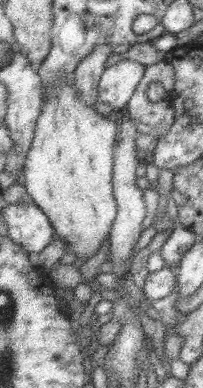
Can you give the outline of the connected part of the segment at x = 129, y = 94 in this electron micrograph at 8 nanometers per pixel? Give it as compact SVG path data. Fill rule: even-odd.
M123 60L110 67L103 76L100 85L100 98L108 103L115 115L130 106L135 93L143 83L148 66L133 60Z

